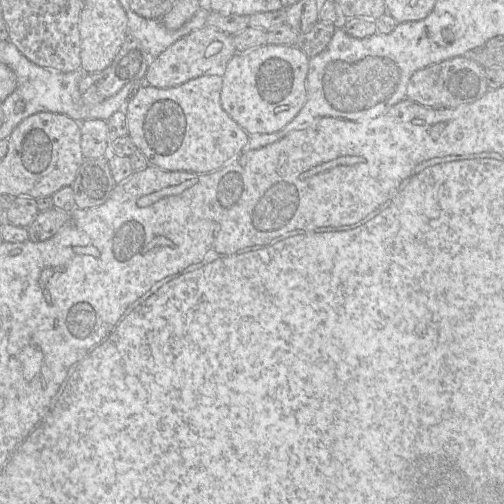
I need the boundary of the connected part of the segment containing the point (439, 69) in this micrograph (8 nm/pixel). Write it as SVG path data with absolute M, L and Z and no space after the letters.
M459 56L417 70L410 78L407 99L429 108L455 108L472 103L488 91L486 69L467 56Z

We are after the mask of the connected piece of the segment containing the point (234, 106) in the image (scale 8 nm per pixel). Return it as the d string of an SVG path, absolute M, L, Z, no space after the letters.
M265 44L248 52L236 53L227 63L222 76L222 108L250 136L281 130L294 119L307 100L309 59L294 45Z

